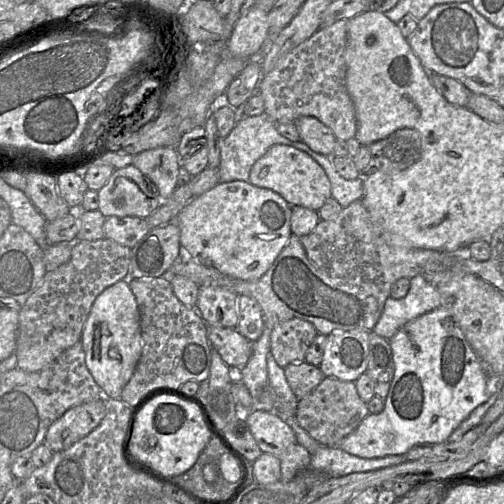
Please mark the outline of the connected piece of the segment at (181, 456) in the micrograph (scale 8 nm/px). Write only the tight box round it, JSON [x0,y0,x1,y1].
[131,395,213,476]

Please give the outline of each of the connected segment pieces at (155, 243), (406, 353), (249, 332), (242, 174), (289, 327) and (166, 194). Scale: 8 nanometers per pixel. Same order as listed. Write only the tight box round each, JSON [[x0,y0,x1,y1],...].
[[124,222,180,283],[337,305,496,458],[236,295,264,342],[218,113,294,182],[270,319,317,368],[132,147,179,199]]

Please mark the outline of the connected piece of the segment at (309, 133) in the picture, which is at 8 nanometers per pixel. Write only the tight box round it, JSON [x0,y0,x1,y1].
[294,116,337,155]

